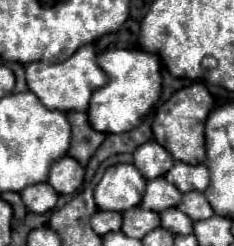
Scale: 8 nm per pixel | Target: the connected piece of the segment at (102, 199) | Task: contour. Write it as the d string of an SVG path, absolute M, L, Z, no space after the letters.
M118 163L106 169L104 177L94 189L98 209L104 211L126 211L142 201L146 179L130 163Z

